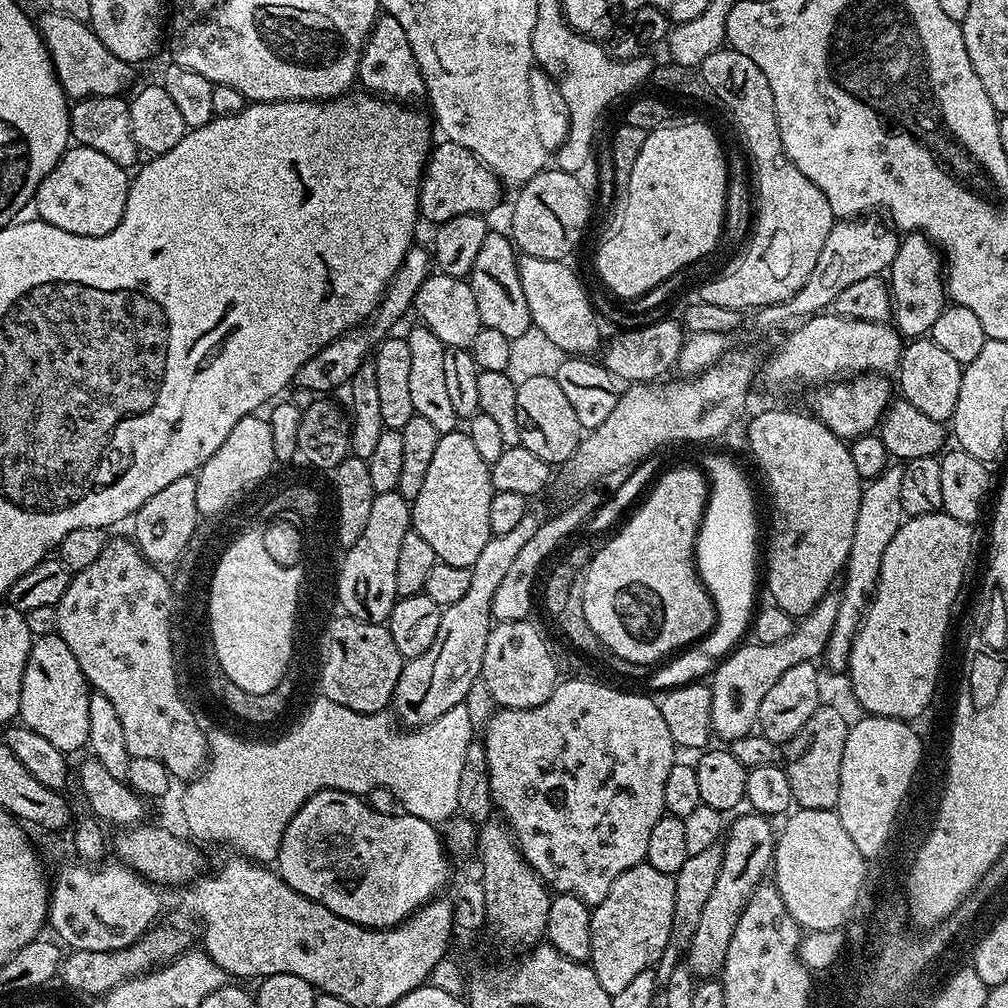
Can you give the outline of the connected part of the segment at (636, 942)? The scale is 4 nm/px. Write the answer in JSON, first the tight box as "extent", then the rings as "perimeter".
{"extent":[590,862,675,996],"perimeter":[[[646,862],[636,864],[618,874],[610,894],[591,909],[590,966],[606,994],[617,996],[636,975],[649,971],[666,950],[674,922],[675,885],[670,874],[662,874]]]}

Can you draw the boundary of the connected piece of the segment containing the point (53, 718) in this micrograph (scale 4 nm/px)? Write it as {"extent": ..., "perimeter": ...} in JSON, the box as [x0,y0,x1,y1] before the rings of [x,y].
{"extent":[19,635,90,754],"perimeter":[[[58,635],[35,637],[22,674],[19,723],[34,730],[34,734],[42,734],[60,752],[73,754],[89,743],[89,707],[90,685],[82,674],[82,666],[78,666],[74,650]]]}

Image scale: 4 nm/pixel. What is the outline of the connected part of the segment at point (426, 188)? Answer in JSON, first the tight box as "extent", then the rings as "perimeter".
{"extent":[420,140,502,226],"perimeter":[[[444,140],[431,149],[420,181],[420,216],[439,226],[459,215],[488,214],[500,200],[502,182],[466,146]]]}

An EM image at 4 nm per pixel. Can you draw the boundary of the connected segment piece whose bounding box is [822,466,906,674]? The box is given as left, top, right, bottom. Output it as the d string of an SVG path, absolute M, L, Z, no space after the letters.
M889 466L881 476L874 477L863 485L858 506L858 522L854 522L854 542L850 542L848 561L844 563L843 575L848 576L844 584L844 592L839 593L840 609L838 622L834 622L834 630L830 630L830 638L824 647L822 664L832 672L847 673L850 662L850 650L854 646L854 638L860 633L860 623L868 613L868 606L876 595L878 578L882 574L882 554L886 554L886 546L894 542L894 534L904 525L905 514L902 510L902 474L903 467Z

